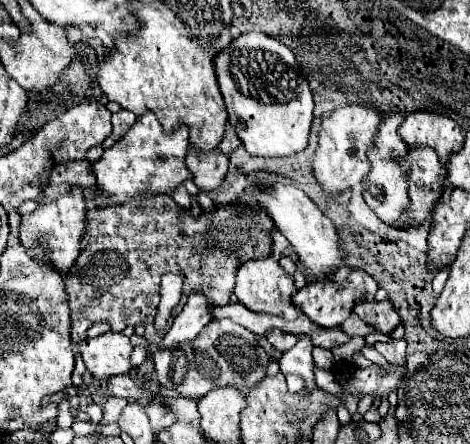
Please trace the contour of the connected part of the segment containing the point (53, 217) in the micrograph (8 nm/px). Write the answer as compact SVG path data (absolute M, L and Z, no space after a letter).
M73 187L67 195L59 197L57 201L39 205L31 215L25 215L21 219L21 245L27 247L27 253L39 261L39 265L47 263L57 273L67 275L71 271L71 265L75 263L75 257L81 253L81 237L85 233L87 225L87 213L89 205L83 199L83 191L79 187Z

